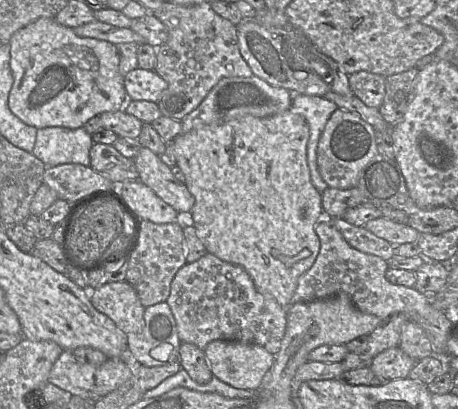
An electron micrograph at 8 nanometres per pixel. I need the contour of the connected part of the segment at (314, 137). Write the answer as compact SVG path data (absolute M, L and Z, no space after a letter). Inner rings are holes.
M293 94L292 97L290 109L302 115L309 125L310 135L307 143L307 164L311 182L320 193L323 193L328 186L318 171L317 145L329 117L337 108L334 102L320 96Z

